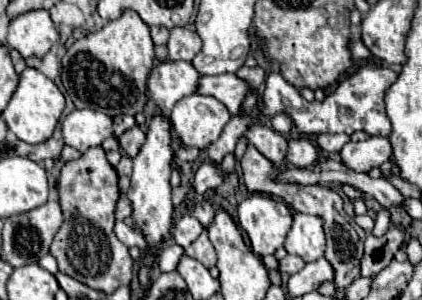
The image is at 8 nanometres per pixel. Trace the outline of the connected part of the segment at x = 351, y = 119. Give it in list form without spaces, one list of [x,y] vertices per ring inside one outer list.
[[[368,62],[358,68],[354,74],[338,82],[336,90],[326,94],[322,102],[306,102],[298,88],[288,84],[278,72],[270,72],[266,78],[266,90],[262,94],[262,112],[268,116],[276,116],[278,112],[288,112],[290,118],[296,122],[298,130],[304,134],[354,134],[358,130],[368,132],[370,136],[390,136],[390,122],[384,112],[384,92],[392,86],[398,72],[382,66],[378,62]]]

